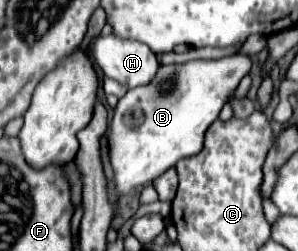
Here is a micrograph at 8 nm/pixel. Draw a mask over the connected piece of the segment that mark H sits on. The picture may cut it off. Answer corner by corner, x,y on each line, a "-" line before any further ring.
114,33
96,39
94,61
106,77
116,79
130,89
148,85
158,71
158,59
148,45
122,39

